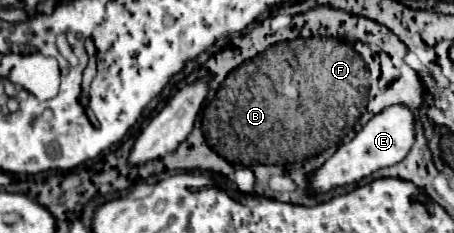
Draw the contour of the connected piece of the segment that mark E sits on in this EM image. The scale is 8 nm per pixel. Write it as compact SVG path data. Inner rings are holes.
M392 104L378 112L372 120L368 120L362 130L344 146L338 148L338 152L310 176L310 190L312 192L328 192L330 188L352 184L380 168L388 168L398 164L402 160L416 138L414 128L414 112L406 104Z

